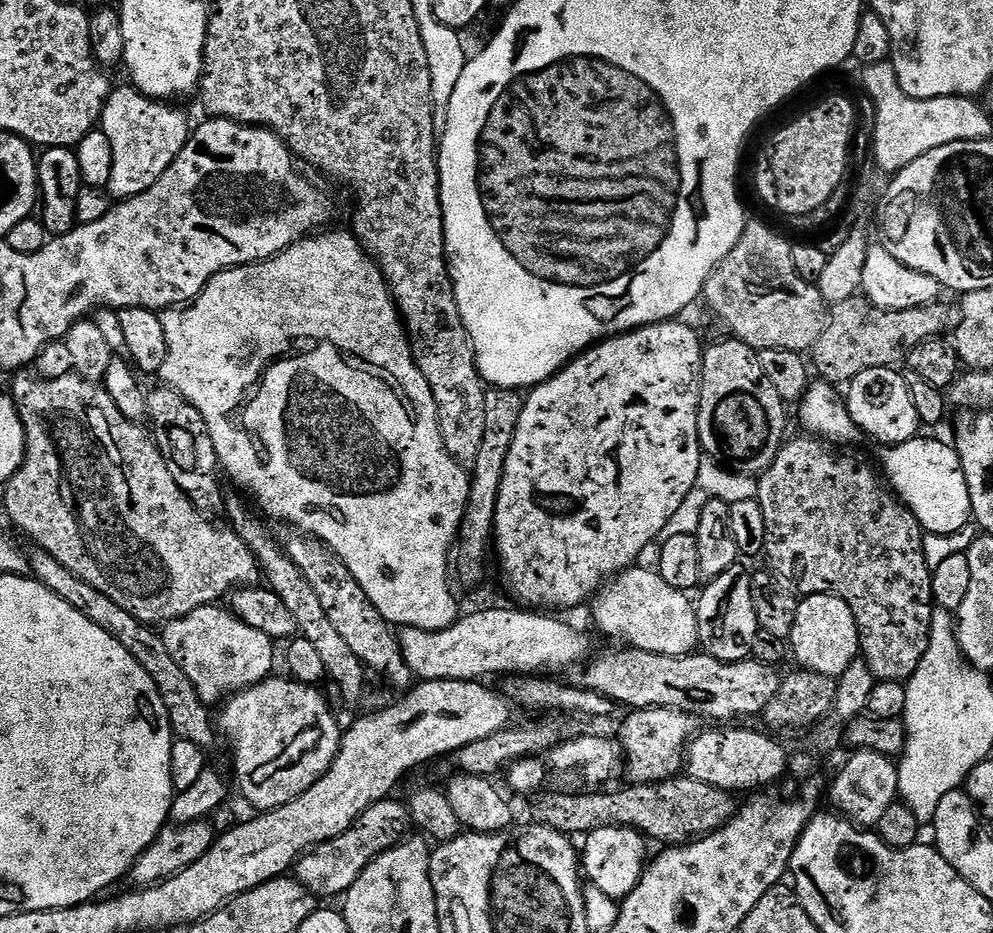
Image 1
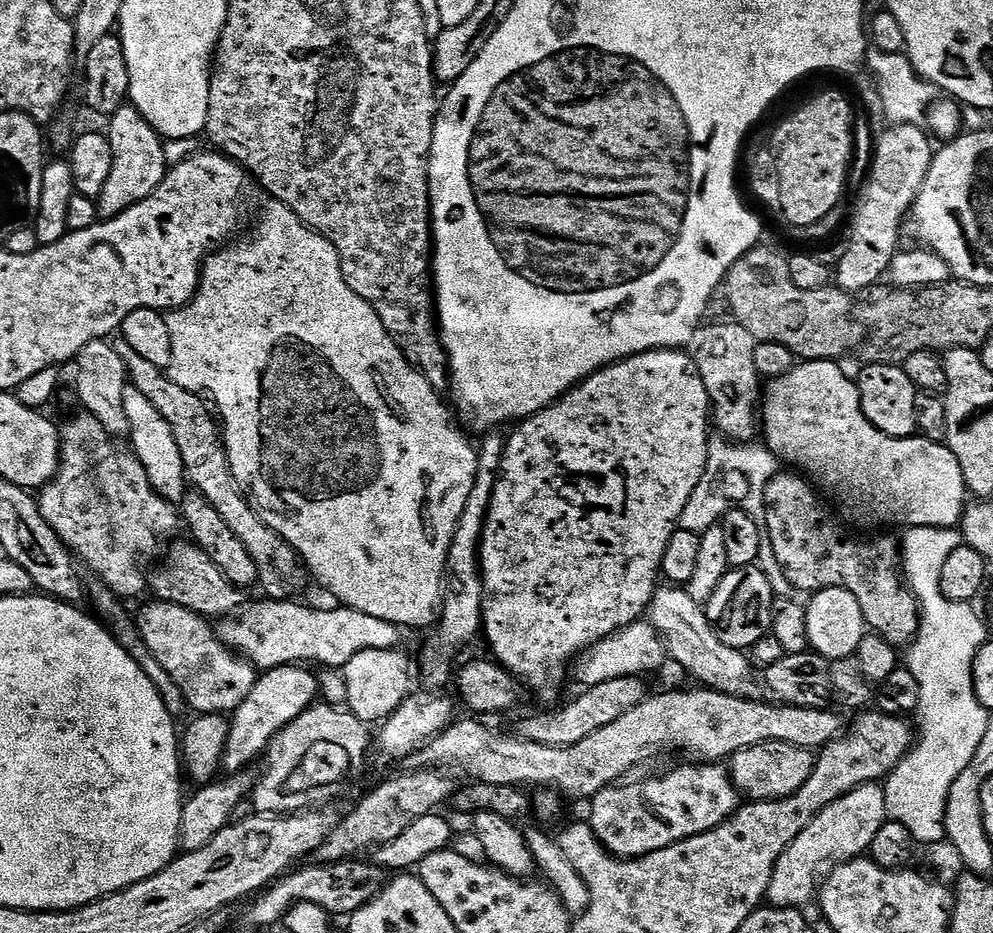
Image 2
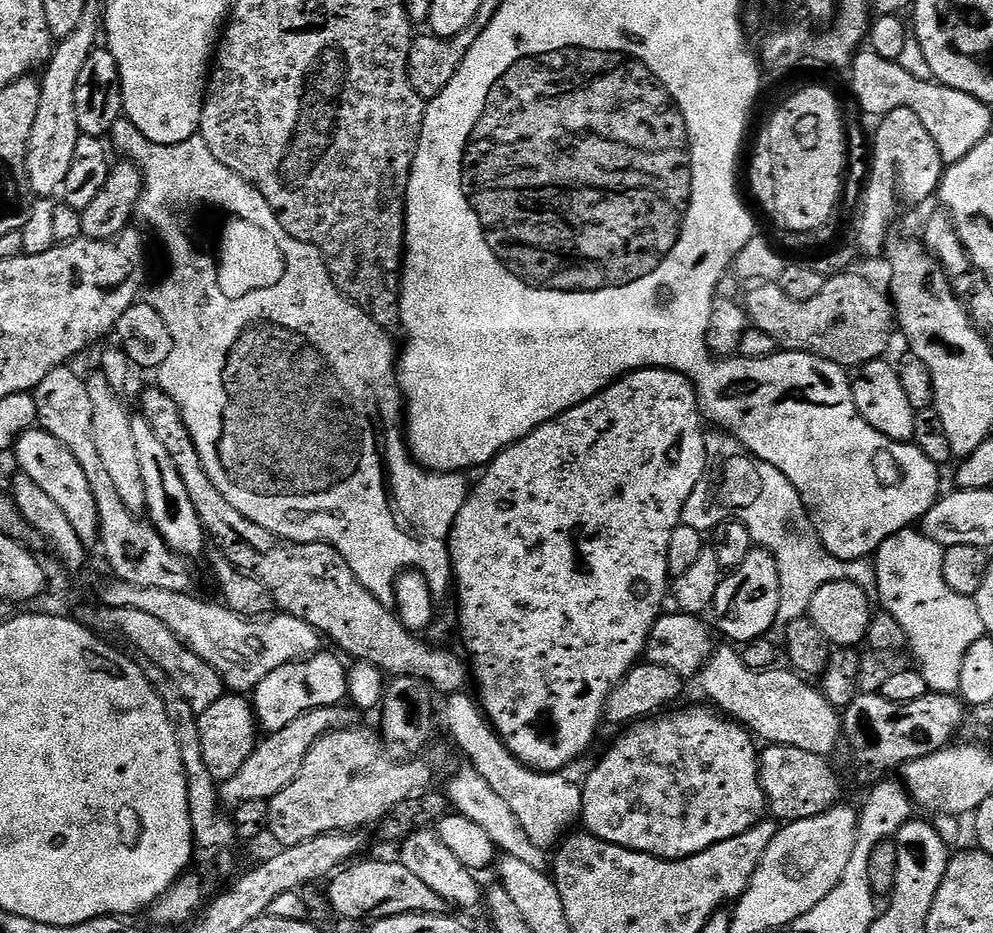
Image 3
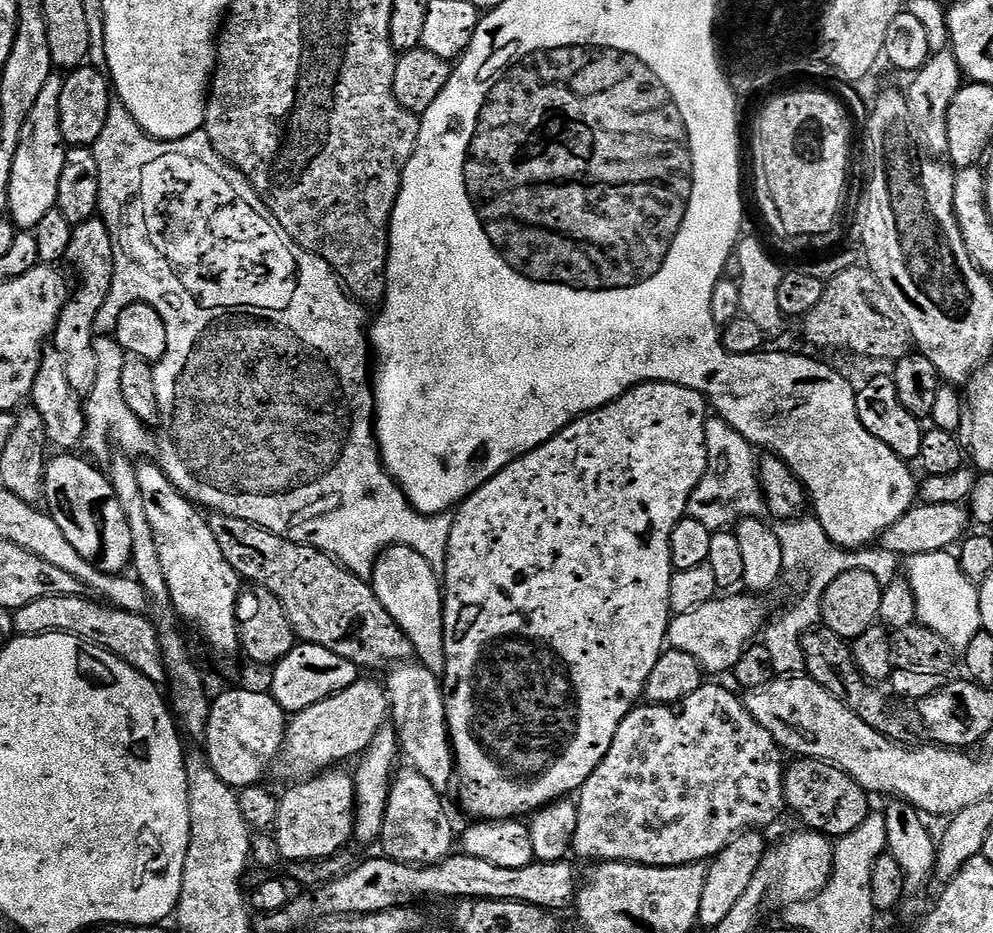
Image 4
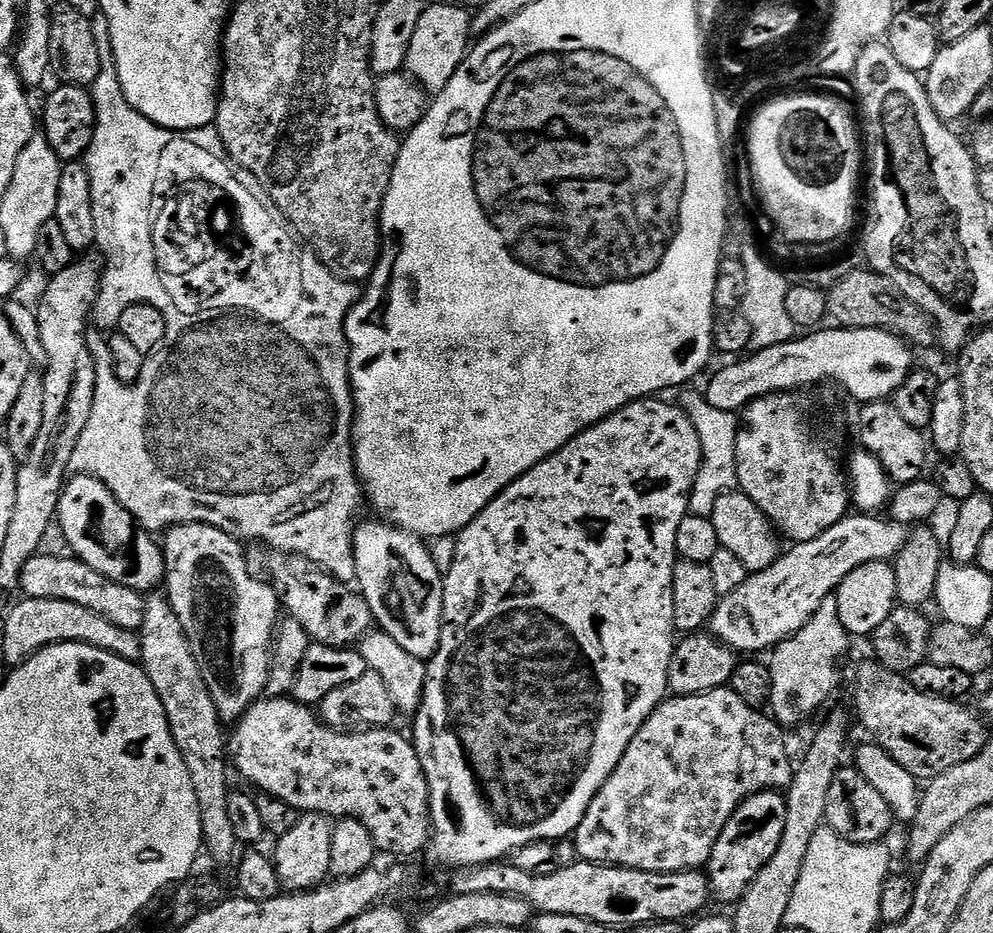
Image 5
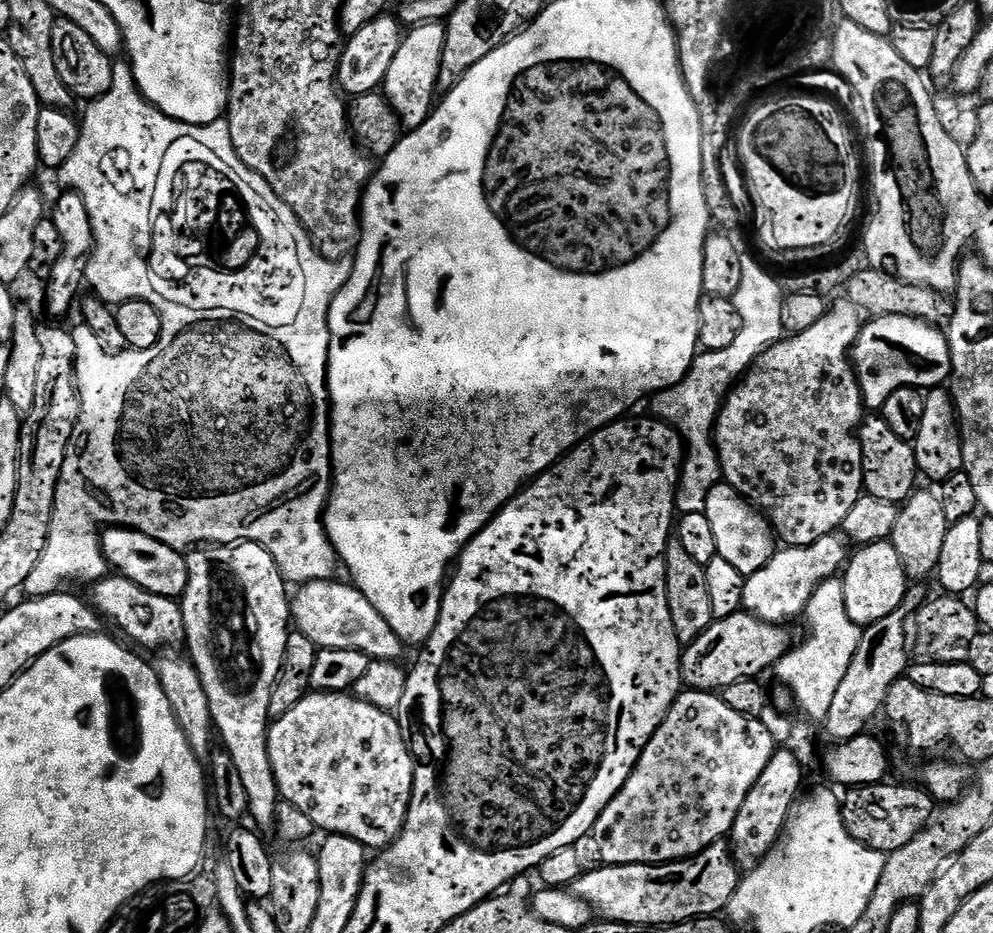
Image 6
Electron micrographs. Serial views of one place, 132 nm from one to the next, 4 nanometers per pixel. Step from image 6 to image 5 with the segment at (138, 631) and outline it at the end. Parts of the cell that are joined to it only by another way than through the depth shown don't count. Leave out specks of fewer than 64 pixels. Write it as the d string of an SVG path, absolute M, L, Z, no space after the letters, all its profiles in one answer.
M37 554L26 562L24 567L24 596L27 599L50 598L62 602L78 602L78 606L86 606L94 610L94 614L102 614L102 618L114 622L114 626L122 626L122 630L136 632L142 626L142 618L146 614L145 597L139 592L130 590L130 586L122 586L86 566L86 562L77 560L75 555L44 556Z

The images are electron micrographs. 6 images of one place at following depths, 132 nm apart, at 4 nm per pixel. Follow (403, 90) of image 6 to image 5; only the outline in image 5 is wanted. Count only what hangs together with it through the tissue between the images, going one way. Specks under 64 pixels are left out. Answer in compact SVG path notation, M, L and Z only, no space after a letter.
M429 3L422 18L418 18L414 39L410 42L410 54L406 54L404 68L407 75L413 76L429 94L446 90L450 78L454 78L458 66L470 51L470 41L474 36L473 13L459 3L456 4Z

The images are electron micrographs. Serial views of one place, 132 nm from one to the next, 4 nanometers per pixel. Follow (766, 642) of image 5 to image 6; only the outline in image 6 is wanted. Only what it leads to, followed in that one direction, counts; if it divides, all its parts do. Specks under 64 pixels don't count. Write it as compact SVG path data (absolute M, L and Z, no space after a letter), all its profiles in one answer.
M833 534L801 548L781 547L762 570L744 582L743 611L771 624L784 624L797 616L803 617L810 598L821 591L820 583L839 573L850 556L850 544L843 535Z

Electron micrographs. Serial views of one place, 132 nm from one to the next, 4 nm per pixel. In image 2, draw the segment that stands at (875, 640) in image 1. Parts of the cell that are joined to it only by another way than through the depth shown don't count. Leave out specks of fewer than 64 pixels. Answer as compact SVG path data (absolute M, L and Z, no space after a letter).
M792 470L777 471L766 486L762 528L770 554L778 558L782 574L786 574L797 593L815 594L831 588L850 590L858 598L858 606L862 606L865 625L875 635L897 646L911 645L916 639L920 613L915 596L898 571L902 548L897 537L859 540L842 525L832 524L823 502L817 489Z

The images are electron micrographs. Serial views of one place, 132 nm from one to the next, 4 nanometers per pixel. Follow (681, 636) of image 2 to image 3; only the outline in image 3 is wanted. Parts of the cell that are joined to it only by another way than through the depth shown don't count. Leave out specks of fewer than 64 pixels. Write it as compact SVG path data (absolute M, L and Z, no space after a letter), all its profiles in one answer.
M717 647L699 674L698 683L713 700L709 701L723 715L743 724L753 737L761 741L798 746L798 750L810 750L810 754L831 757L832 751L842 744L842 716L824 697L823 691L784 666L761 672L750 670L743 655L735 647L732 648Z

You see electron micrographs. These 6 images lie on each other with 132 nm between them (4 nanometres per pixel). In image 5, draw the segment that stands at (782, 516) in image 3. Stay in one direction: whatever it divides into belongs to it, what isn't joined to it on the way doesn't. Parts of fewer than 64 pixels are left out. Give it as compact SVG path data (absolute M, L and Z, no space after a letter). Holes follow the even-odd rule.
M688 392L681 400L679 407L694 422L694 430L698 430L698 442L702 442L702 462L698 470L698 478L692 487L692 493L688 499L688 511L693 516L711 517L714 510L714 502L727 492L737 491L736 483L736 443L738 442L738 430L740 420L737 413L718 410L718 406L710 406L707 395L696 392ZM826 602L814 614L814 618L802 630L771 649L772 669L771 715L777 724L800 724L804 716L816 712L828 700L828 695L840 680L839 660L848 652L850 637L843 631L835 603Z

